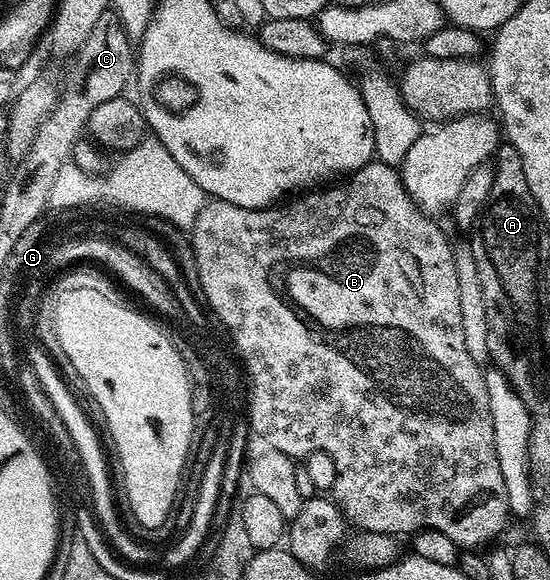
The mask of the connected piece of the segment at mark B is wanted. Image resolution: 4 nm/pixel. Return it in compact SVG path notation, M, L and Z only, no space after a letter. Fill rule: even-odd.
M370 162L350 173L349 180L351 184L343 184L340 188L327 186L322 190L311 190L270 208L242 208L224 200L208 199L189 229L191 249L197 258L197 274L201 278L202 299L207 300L214 315L223 316L230 328L235 328L235 336L239 336L239 344L243 344L243 352L247 352L247 364L251 364L251 376L255 376L255 399L249 403L250 431L254 435L256 432L266 447L281 450L292 458L306 458L314 452L329 454L337 466L333 499L356 529L399 536L403 532L416 534L432 528L451 538L459 550L482 549L482 544L502 537L503 527L509 523L509 509L505 480L501 478L501 466L497 462L487 377L465 347L456 257L451 254L451 244L446 234L434 224L435 220L412 202L394 167ZM291 286L313 286L317 320L315 316L305 316L305 320L313 320L313 326L307 328L313 330L315 338L297 324L299 310L297 320L291 316L291 310L287 312L291 306Z

